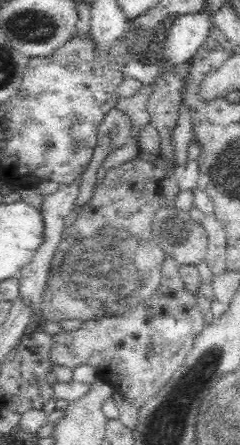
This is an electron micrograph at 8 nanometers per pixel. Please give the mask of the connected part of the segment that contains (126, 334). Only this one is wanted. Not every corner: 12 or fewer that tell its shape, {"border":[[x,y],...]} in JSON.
{"border":[[170,255],[152,296],[52,335],[51,362],[92,366],[135,407],[207,324]]}

